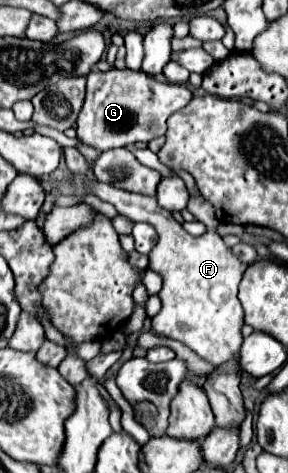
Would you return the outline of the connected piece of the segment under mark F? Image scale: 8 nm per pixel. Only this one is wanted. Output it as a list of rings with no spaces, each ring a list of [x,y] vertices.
[[[97,179],[87,183],[87,193],[111,203],[131,221],[145,221],[157,229],[159,241],[149,253],[149,269],[163,277],[163,289],[159,291],[163,307],[151,319],[153,331],[161,337],[181,341],[215,367],[237,357],[243,343],[243,307],[237,299],[237,285],[247,265],[237,261],[219,237],[217,229],[207,229],[205,235],[191,237],[169,211],[157,207],[155,197],[123,191]]]

